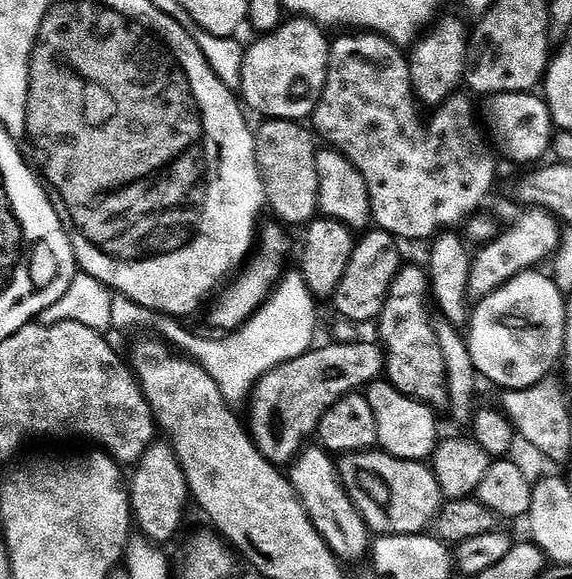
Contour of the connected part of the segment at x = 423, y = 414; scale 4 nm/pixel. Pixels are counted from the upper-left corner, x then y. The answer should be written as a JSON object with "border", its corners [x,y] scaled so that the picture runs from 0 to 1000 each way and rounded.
{"border":[[[664,655],[645,667],[642,689],[661,729],[661,765],[670,781],[712,796],[750,794],[769,763],[764,713],[757,701],[738,698],[726,686],[705,679],[687,660]]]}

